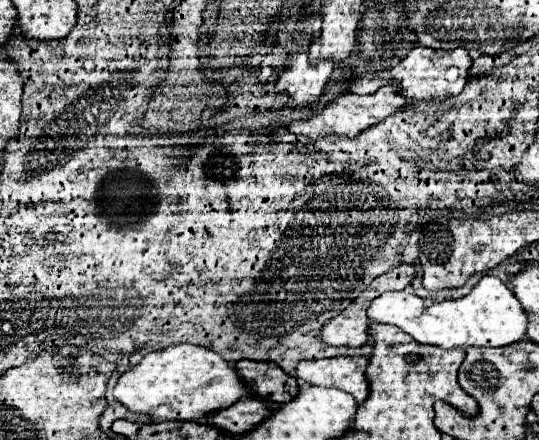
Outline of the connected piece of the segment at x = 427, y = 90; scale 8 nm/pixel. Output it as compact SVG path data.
M414 48L396 68L392 70L384 70L384 72L368 72L362 78L358 78L358 82L350 82L350 92L356 94L374 94L378 88L388 86L388 84L396 84L400 88L400 94L404 94L406 98L414 98L414 100L448 100L452 96L458 96L464 88L464 84L468 82L468 70L472 66L472 58L468 56L468 52L464 48L456 48L456 50L432 50L432 48Z

